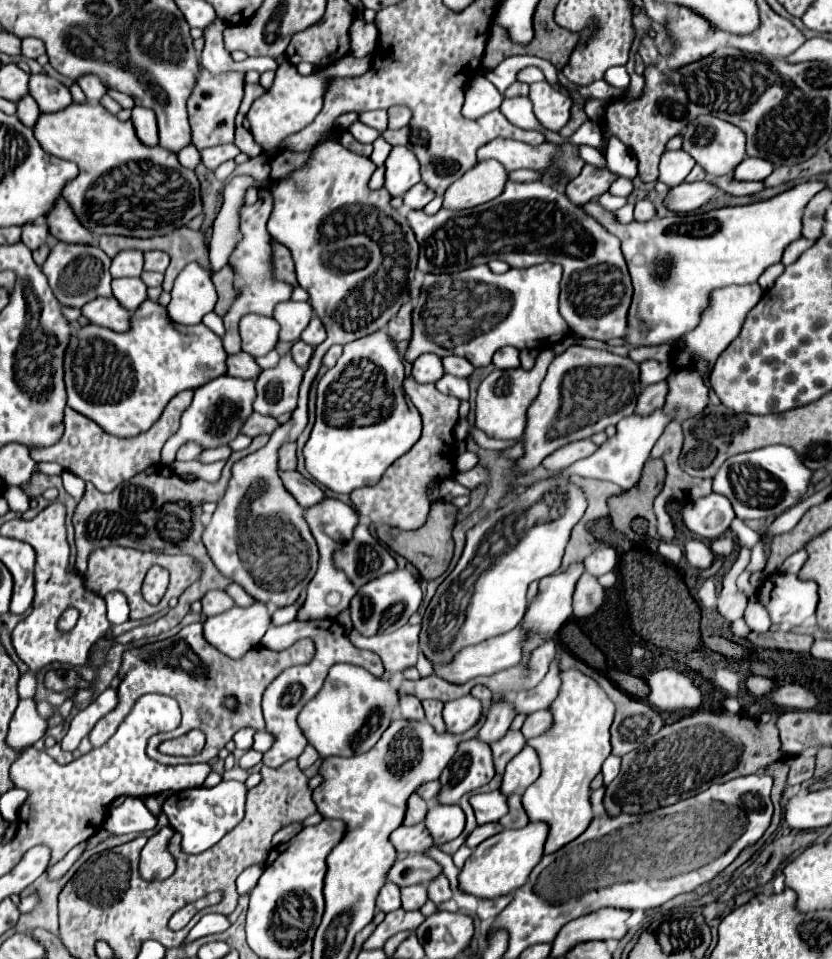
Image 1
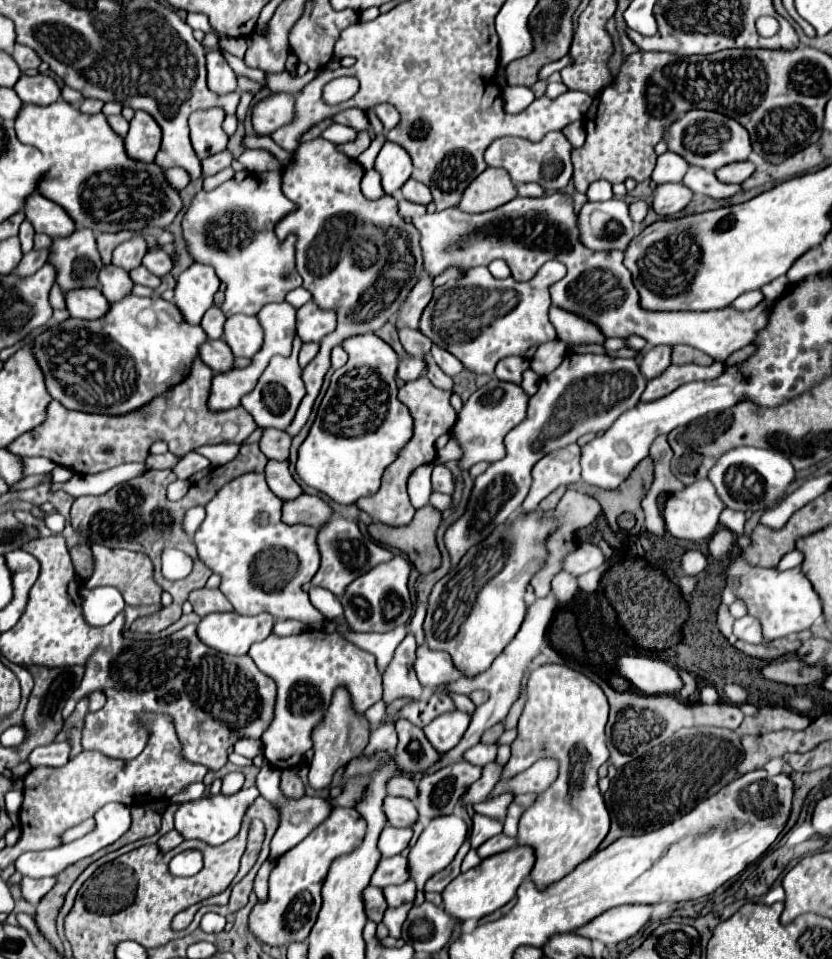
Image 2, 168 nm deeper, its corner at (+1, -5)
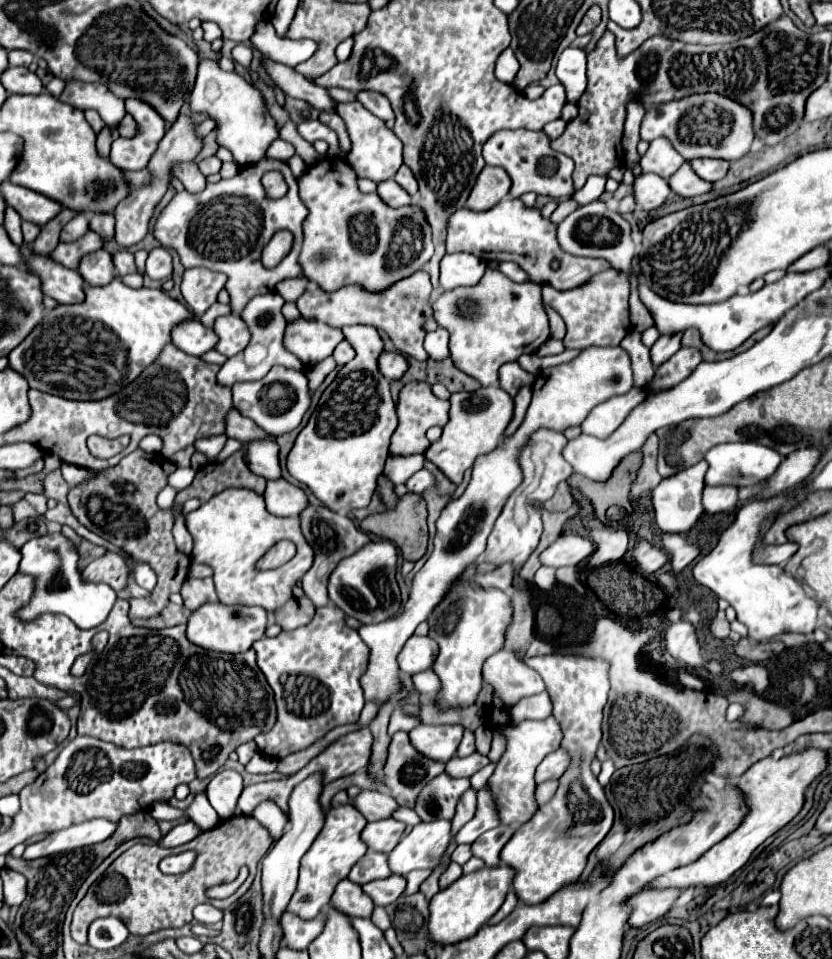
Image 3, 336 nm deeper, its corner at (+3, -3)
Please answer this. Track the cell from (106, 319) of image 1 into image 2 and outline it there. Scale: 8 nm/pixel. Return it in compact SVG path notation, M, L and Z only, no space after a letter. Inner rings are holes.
M78 289L66 295L66 305L72 317L100 319L110 311L108 299L98 289Z

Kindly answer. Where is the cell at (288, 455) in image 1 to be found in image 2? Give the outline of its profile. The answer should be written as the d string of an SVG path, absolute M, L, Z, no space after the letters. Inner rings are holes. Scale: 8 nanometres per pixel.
M266 429L264 435L262 435L262 439L260 439L260 451L262 451L268 459L288 461L290 441L292 441L292 437L286 435L284 431L278 431L278 429Z

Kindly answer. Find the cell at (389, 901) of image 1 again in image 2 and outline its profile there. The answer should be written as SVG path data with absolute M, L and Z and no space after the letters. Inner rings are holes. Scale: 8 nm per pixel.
M370 885L364 891L364 903L366 903L366 915L368 915L368 919L380 923L382 917L384 917L384 911L388 909L388 903L384 899L384 893L378 887Z

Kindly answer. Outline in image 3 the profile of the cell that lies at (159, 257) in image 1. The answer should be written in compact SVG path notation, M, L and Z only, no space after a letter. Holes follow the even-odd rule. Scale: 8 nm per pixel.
M154 247L148 253L146 275L150 279L168 279L172 275L172 255L166 247Z

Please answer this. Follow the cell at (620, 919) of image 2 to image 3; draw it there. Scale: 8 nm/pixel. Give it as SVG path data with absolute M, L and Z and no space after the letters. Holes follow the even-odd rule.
M648 889L648 891L640 891L634 901L632 901L632 917L630 917L630 927L642 927L654 919L664 917L674 901L678 899L682 891L680 889Z

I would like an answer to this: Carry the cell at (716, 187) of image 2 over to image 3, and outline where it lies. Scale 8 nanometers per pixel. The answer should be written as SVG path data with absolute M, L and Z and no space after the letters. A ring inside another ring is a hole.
M684 163L670 179L668 179L668 187L680 195L680 197L694 197L694 195L702 195L706 191L712 189L710 183L706 183L704 179L696 177L696 173L692 173L692 167L688 163Z

